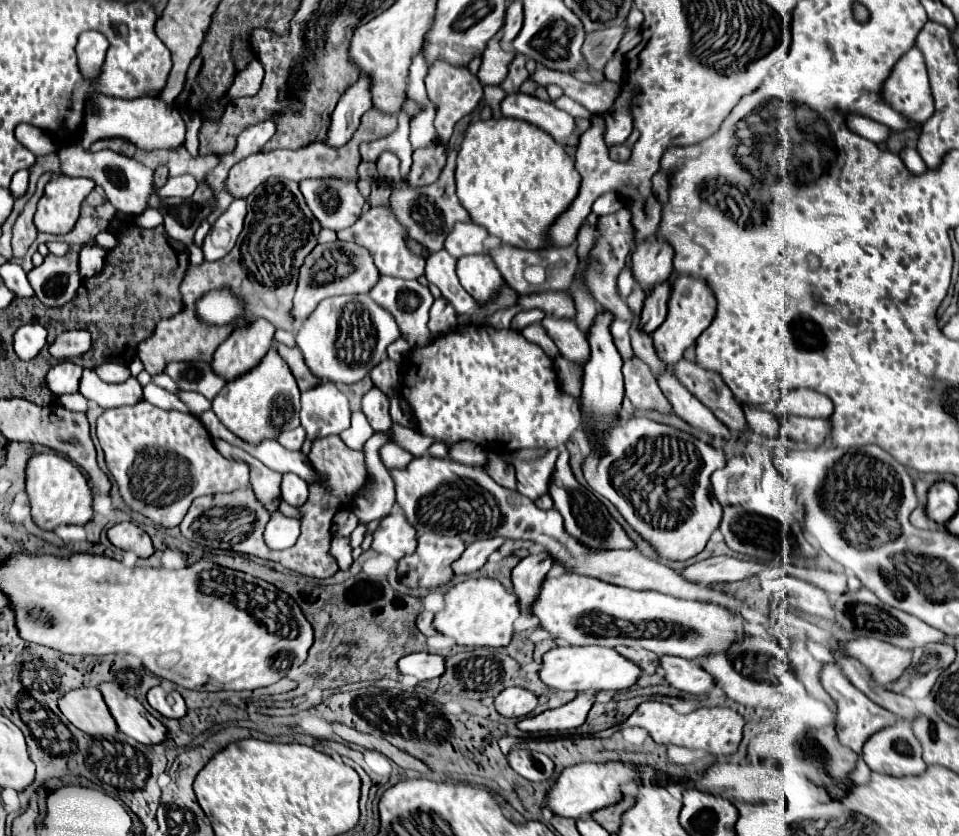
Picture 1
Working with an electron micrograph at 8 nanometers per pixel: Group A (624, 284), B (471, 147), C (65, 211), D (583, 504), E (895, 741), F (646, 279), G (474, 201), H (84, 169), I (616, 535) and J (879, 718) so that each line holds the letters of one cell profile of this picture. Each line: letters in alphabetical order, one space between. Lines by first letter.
A
B G
C
D I
E
F
H
J

